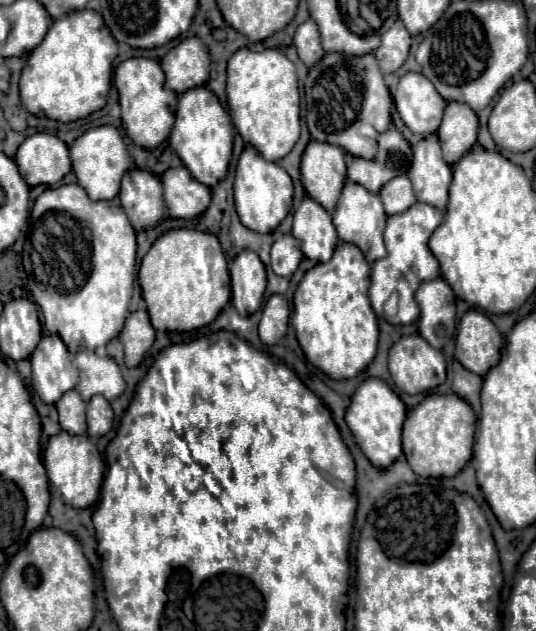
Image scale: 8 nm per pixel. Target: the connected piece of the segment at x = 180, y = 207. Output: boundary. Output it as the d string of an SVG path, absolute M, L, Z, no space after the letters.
M185 167L167 169L161 175L163 197L171 217L193 219L199 217L211 203L211 189L191 177Z

